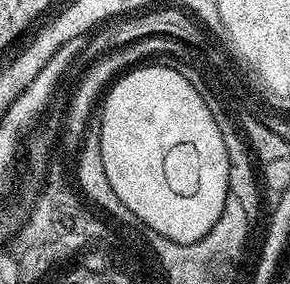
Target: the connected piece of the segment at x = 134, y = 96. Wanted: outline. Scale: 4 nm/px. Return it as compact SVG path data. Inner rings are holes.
M142 64L137 68L126 70L105 91L104 97L101 99L101 102L103 101L102 122L99 121L97 123L100 138L99 152L102 154L103 168L106 173L107 184L111 186L111 192L119 198L134 218L136 216L143 222L147 231L155 230L160 236L167 237L168 240L172 240L173 242L192 244L196 240L203 238L212 228L212 224L216 224L216 220L220 220L220 216L224 212L224 204L229 192L228 152L224 144L224 136L220 136L220 128L216 128L214 110L201 99L200 93L192 88L192 84L173 65L171 67L148 65Z

